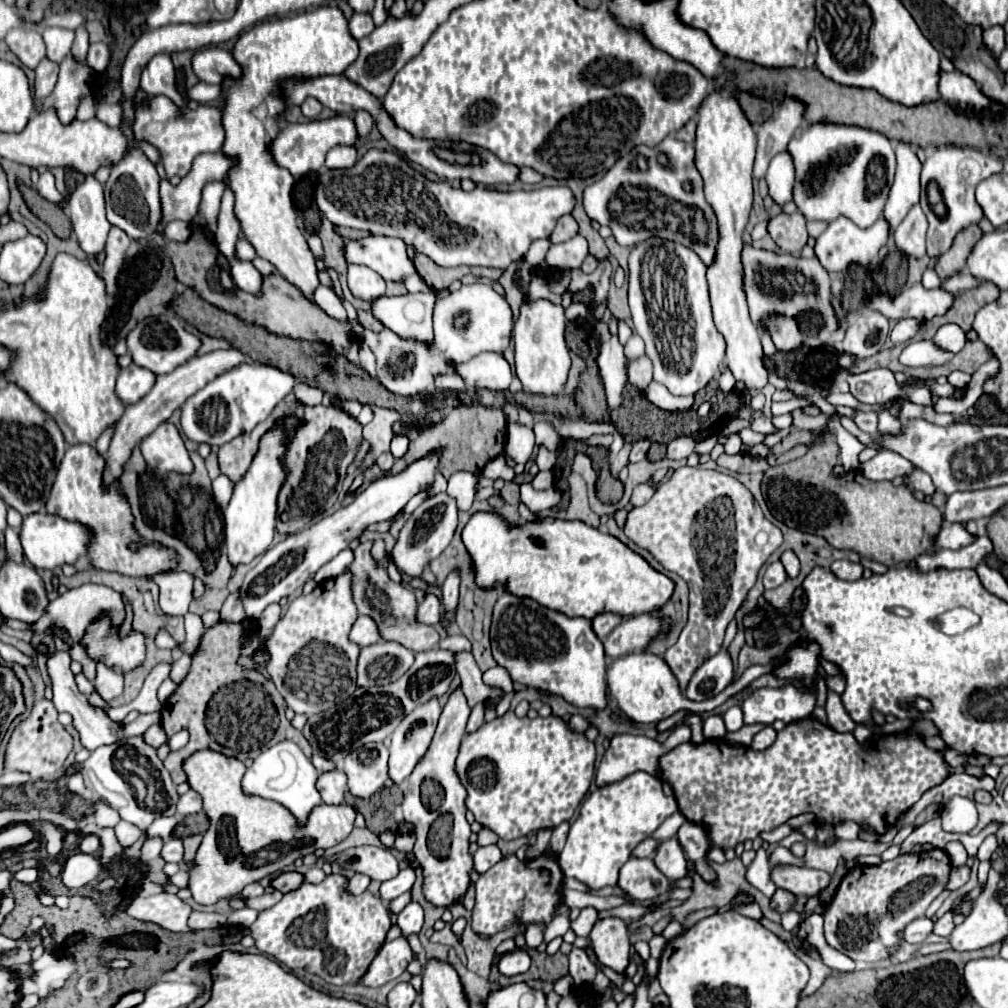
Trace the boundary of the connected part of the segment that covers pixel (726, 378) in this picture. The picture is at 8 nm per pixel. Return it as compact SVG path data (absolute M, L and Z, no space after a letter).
M728 368L718 376L717 381L719 384L719 389L726 393L731 392L734 389L736 383L733 374Z

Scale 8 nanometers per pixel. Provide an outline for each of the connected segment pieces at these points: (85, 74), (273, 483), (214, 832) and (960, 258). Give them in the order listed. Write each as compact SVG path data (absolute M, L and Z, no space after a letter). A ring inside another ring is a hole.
M67 56L59 64L59 82L49 98L43 100L43 108L53 106L61 118L61 122L71 122L75 118L75 110L79 100L89 94L93 70L85 62L77 62Z
M285 418L283 422L279 422L273 430L269 430L261 438L261 446L259 446L257 456L253 458L253 464L249 466L247 474L235 484L233 496L221 514L227 556L229 556L229 562L233 566L251 562L253 558L257 558L259 554L263 554L271 546L271 540L275 534L277 494L279 494L279 490L285 482L285 476L287 476L287 470L281 464L281 456L285 452L285 436L287 436L283 430L285 426L289 428L289 432L293 432L293 428L297 426L297 420Z
M199 750L183 768L187 772L189 786L201 794L203 810L211 822L193 858L193 868L189 870L187 888L197 904L209 906L223 898L231 898L247 884L281 872L299 856L313 854L319 848L327 850L337 846L353 830L355 810L347 804L319 804L309 814L307 824L297 826L297 820L281 804L257 796L245 796L241 790L245 764L237 758L227 758L213 750ZM273 844L277 844L277 850L271 850ZM259 850L261 854L255 854Z
M971 226L971 228L963 230L955 238L951 250L945 252L943 256L939 256L939 262L937 262L935 270L941 276L941 280L951 278L953 274L957 274L957 272L961 272L965 268L965 260L969 256L969 250L973 250L973 246L981 238L981 234L983 234L983 230L979 226Z

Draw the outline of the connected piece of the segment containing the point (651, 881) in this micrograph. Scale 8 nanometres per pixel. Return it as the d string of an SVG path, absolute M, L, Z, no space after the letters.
M629 858L619 874L619 886L637 902L653 898L669 888L669 880L651 858Z

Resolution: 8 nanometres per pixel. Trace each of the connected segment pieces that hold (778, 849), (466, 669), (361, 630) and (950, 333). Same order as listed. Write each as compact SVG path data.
M775 846L771 852L769 852L769 864L775 866L775 864L783 864L783 866L805 866L805 860L799 860L795 858L787 848L783 846Z
M457 652L455 656L457 656L457 674L461 678L461 690L469 702L469 706L475 706L477 702L483 702L487 698L506 695L501 689L483 684L481 670L469 652Z
M359 616L349 632L349 640L363 648L363 646L371 646L371 644L379 642L381 636L379 636L377 624L369 616Z
M945 324L945 326L941 326L937 330L933 340L945 350L959 352L963 348L963 344L965 344L965 332L957 324Z

